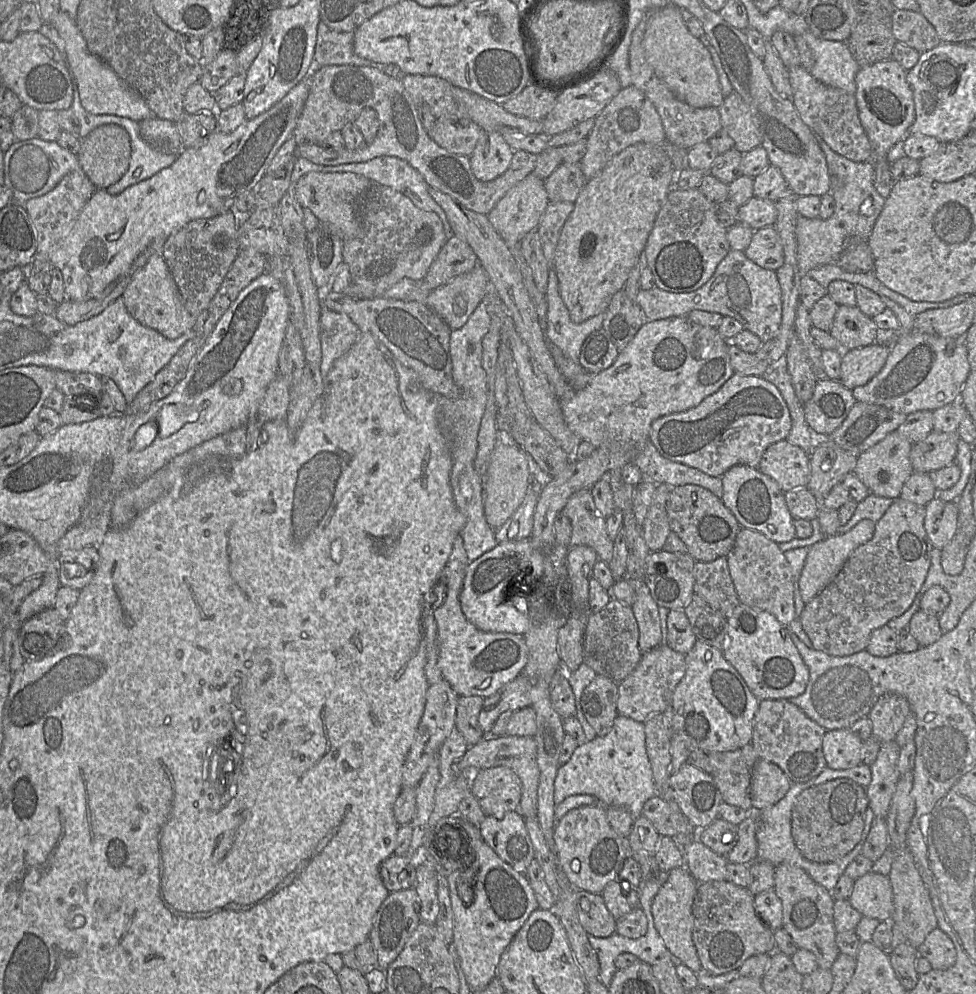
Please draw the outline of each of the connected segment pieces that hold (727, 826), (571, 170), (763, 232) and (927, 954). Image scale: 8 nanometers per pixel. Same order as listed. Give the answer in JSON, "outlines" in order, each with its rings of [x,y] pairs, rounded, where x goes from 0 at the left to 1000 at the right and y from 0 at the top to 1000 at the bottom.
{"outlines":[[[[734,823],[726,831],[715,836],[715,845],[732,858],[744,861],[756,844],[756,830]]],[[[575,164],[573,168],[557,181],[557,188],[564,203],[588,204],[601,184],[593,164]]],[[[793,227],[774,231],[762,255],[765,260],[783,271],[796,273],[803,265],[802,247]]],[[[962,934],[955,936],[941,954],[941,962],[947,963],[957,976],[969,976],[980,968],[978,951]]]]}

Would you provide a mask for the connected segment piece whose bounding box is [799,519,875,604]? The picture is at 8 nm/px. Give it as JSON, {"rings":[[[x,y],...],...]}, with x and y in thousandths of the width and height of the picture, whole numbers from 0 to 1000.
{"rings":[[[884,522],[872,533],[864,537],[846,539],[845,542],[829,550],[828,558],[819,581],[819,593],[825,608],[833,603],[856,581],[872,555],[882,547],[890,544],[894,540],[895,533],[897,525],[890,522]]]}

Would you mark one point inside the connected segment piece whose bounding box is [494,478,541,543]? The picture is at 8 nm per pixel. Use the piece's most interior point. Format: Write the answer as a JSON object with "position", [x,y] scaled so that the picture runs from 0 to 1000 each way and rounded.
{"position":[532,529]}

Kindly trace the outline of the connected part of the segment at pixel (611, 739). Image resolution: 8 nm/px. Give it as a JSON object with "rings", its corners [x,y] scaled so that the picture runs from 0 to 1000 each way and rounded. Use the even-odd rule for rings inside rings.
{"rings":[[[633,718],[623,738],[590,752],[583,766],[572,772],[568,786],[568,807],[571,810],[591,799],[607,800],[620,812],[641,812],[650,825],[658,820],[660,808],[672,799],[659,727]]]}

